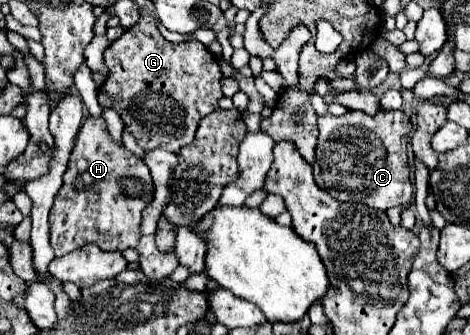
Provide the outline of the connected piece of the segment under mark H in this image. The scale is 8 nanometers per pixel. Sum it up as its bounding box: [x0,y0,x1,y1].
[50,117,154,257]

